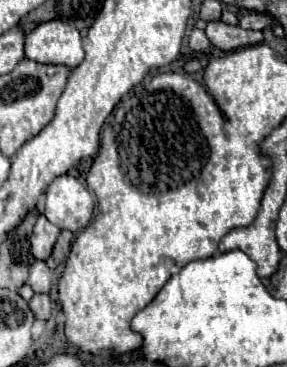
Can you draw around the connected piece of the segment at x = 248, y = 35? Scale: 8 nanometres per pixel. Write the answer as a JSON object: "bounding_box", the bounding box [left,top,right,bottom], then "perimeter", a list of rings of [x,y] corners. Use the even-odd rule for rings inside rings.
{"bounding_box":[206,20,262,52],"perimeter":[[[222,20],[218,22],[208,22],[206,26],[206,36],[208,40],[224,50],[224,52],[232,52],[232,50],[238,50],[242,46],[252,46],[252,44],[260,44],[262,42],[262,32],[256,32],[256,30],[244,30],[240,26],[230,26]]]}

